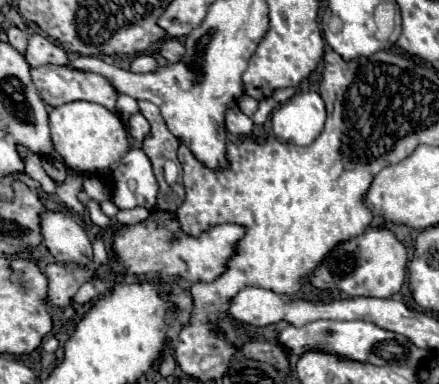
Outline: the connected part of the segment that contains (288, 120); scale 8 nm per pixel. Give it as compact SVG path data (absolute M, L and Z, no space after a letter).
M300 92L272 114L272 132L280 142L308 146L322 132L326 120L324 100L318 92Z

